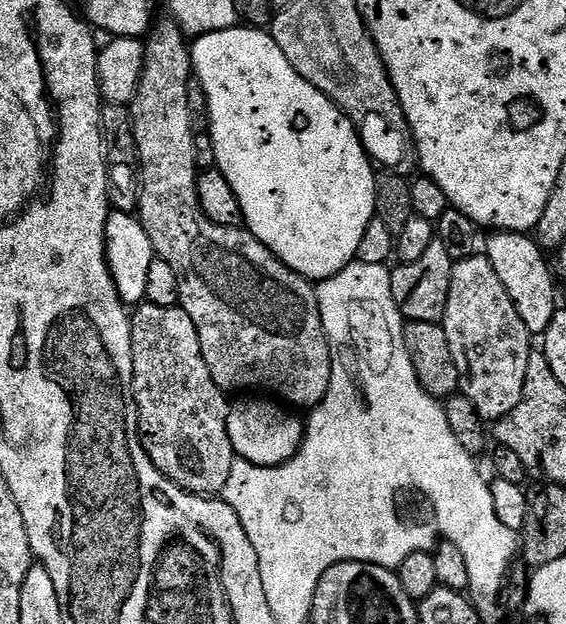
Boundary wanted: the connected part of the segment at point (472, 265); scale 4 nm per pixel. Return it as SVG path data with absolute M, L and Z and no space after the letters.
M477 252L472 258L453 262L450 296L446 300L442 325L446 340L450 340L454 364L458 364L459 393L465 394L470 404L478 408L481 418L489 423L495 424L514 412L514 408L518 408L518 400L522 400L522 388L526 384L526 364L534 353L534 335L526 328L526 324L522 324L522 316L518 316L518 308L514 308L514 300L506 296L506 288L502 288L498 272L494 272L490 260L483 253Z

